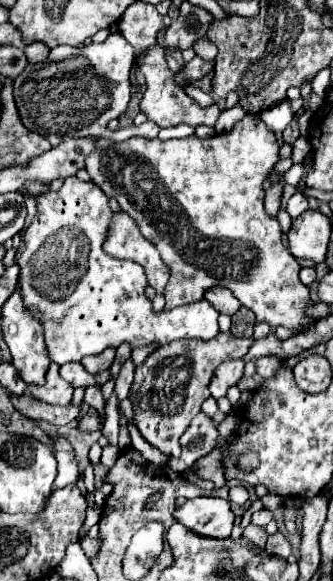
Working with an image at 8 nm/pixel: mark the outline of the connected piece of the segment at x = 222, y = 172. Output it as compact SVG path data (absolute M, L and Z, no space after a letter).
M246 115L232 131L228 133L218 133L210 139L198 139L196 135L190 135L190 137L184 137L184 139L168 139L168 141L160 141L160 139L144 139L144 137L132 137L128 141L122 141L122 143L114 143L114 141L108 141L108 139L98 139L98 147L90 153L90 157L86 159L86 171L88 175L92 177L92 181L112 199L118 201L118 205L130 215L134 217L136 225L140 227L142 235L152 241L156 245L156 249L160 251L164 263L170 267L172 275L170 275L170 281L166 285L166 291L164 291L164 297L166 297L166 311L178 307L178 305L186 305L186 303L194 303L194 301L200 301L204 297L204 293L214 287L214 285L222 285L222 287L228 287L244 307L252 309L254 315L256 315L256 321L258 323L268 323L272 329L276 327L288 327L288 329L294 329L296 333L306 333L314 327L316 319L310 317L306 313L306 309L312 305L310 301L310 291L308 287L298 279L298 273L300 273L300 265L296 263L296 259L290 255L288 251L288 245L282 243L280 239L280 225L276 219L268 217L264 213L264 189L262 189L262 183L268 179L268 173L270 169L276 165L278 161L278 143L276 143L276 137L274 133L256 117L256 115Z

